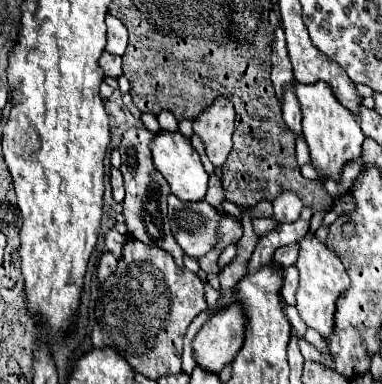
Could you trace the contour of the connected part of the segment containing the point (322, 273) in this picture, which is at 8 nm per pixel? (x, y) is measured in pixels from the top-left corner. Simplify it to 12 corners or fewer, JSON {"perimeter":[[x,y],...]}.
{"perimeter":[[315,237],[299,241],[297,309],[323,337],[349,287],[339,257]]}

